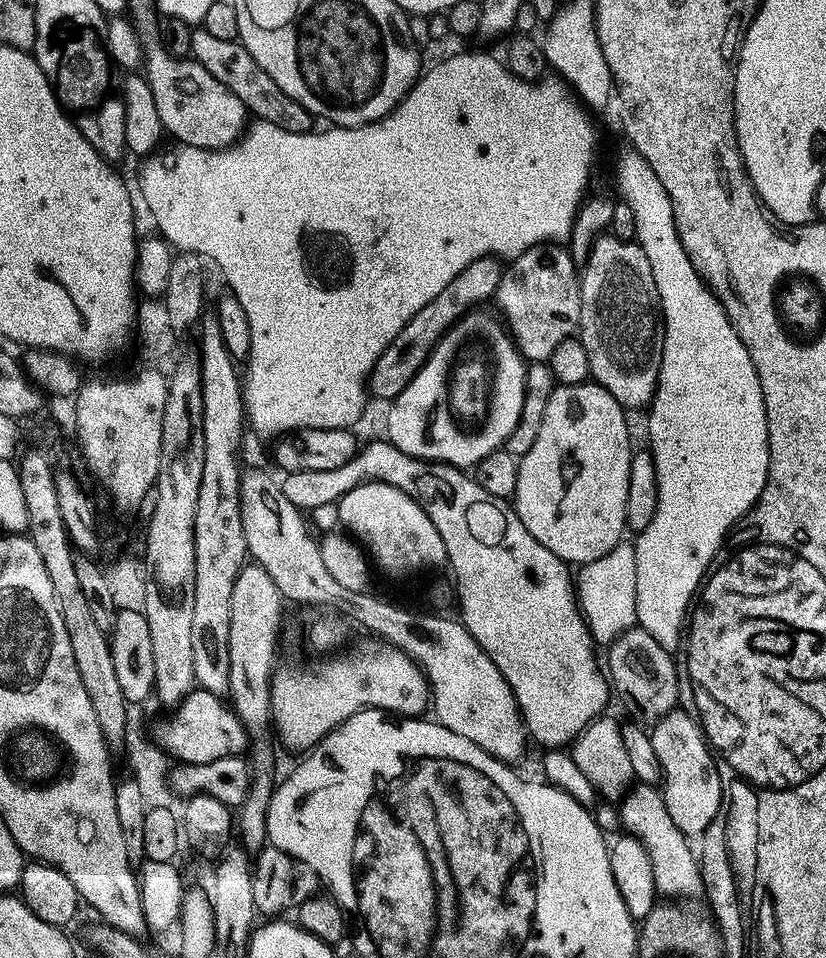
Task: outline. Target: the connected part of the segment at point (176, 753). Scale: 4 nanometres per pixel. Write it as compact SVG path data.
M196 690L175 709L176 717L164 728L162 748L165 753L181 765L209 764L231 756L243 757L250 737L240 717L221 697L210 692Z

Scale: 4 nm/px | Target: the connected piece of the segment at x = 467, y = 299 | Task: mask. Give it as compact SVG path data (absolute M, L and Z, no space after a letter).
M494 256L479 259L464 270L434 302L424 307L403 328L402 334L383 352L382 358L375 364L375 369L368 379L369 393L371 395L373 393L385 402L391 402L400 397L402 391L406 390L410 382L421 372L422 366L432 356L437 342L444 337L445 333L451 331L453 325L464 319L469 312L475 311L484 305L482 303L488 300L490 302L495 297L505 271L505 263Z

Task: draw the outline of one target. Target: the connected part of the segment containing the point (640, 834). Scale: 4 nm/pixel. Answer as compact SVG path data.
M637 783L624 796L620 811L623 831L642 841L650 854L650 864L654 866L656 891L661 897L673 901L699 901L704 893L704 879L700 873L700 861L694 848L691 848L689 837L674 826L674 818L666 810L661 789L652 784Z

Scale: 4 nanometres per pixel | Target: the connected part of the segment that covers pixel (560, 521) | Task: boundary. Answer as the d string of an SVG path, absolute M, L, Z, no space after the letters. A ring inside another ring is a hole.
M587 382L560 386L555 391L547 397L544 416L539 417L536 441L520 460L514 507L526 530L530 530L546 550L569 566L587 566L606 558L606 554L613 552L625 539L627 495L630 494L634 455L632 436L628 433L625 408L602 385Z

